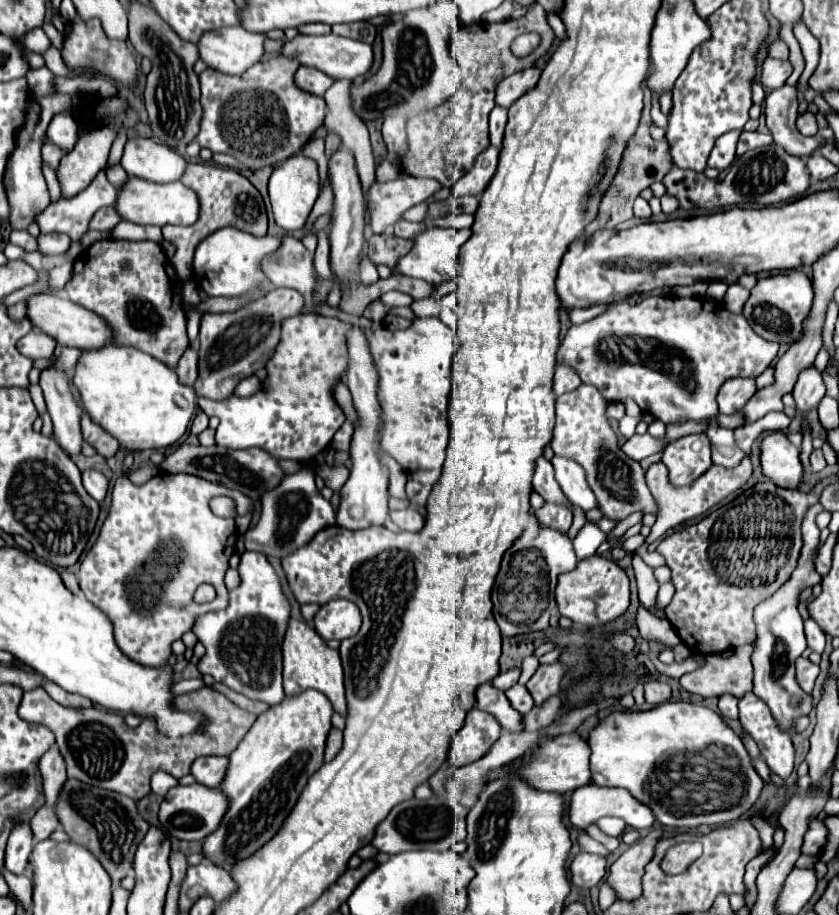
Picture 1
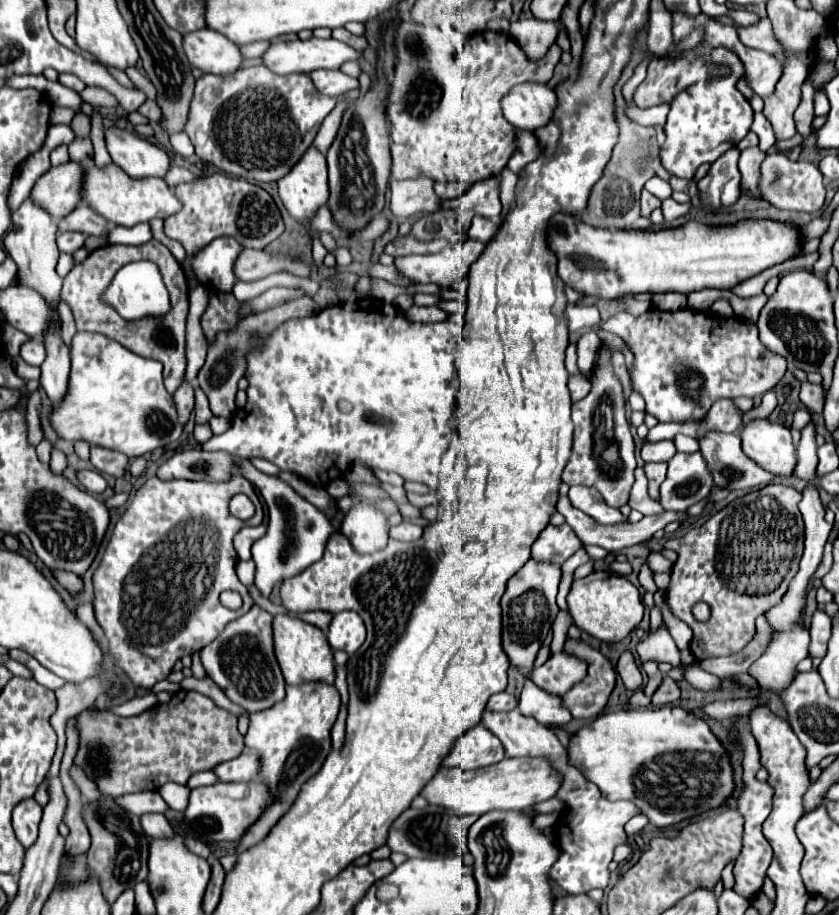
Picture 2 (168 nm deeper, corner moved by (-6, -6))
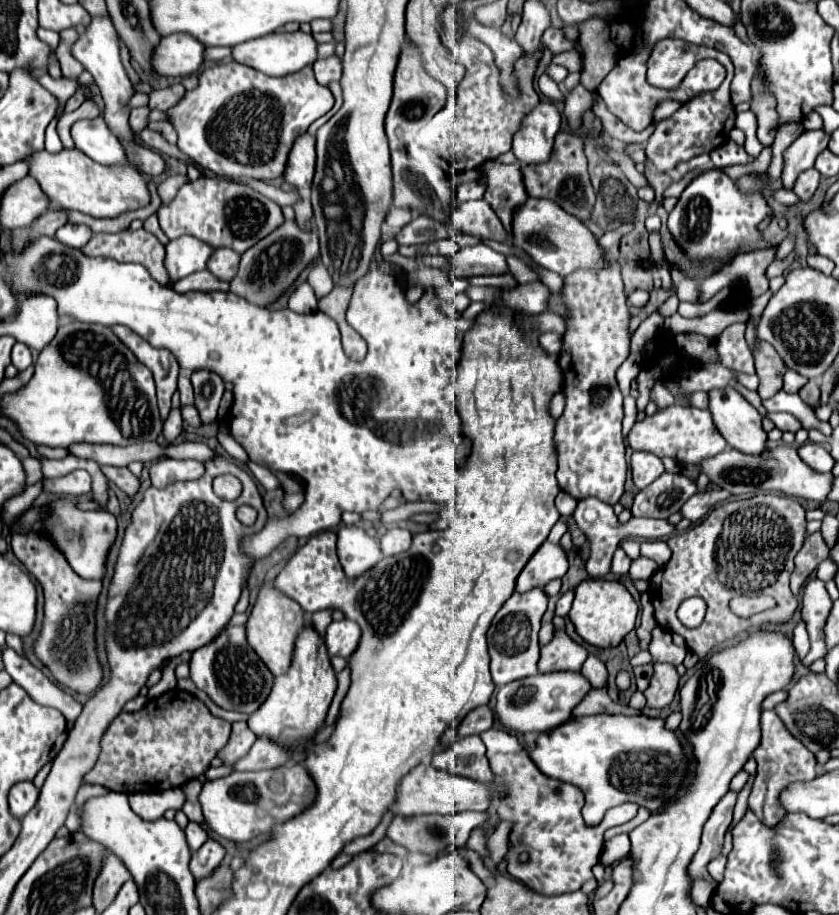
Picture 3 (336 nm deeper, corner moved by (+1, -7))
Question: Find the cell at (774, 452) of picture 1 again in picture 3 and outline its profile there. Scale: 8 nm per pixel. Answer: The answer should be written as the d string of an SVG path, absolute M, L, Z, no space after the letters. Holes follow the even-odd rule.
M720 388L708 392L708 412L714 418L714 426L726 438L728 446L744 454L762 454L766 450L766 432L762 430L762 416L746 402L734 388Z

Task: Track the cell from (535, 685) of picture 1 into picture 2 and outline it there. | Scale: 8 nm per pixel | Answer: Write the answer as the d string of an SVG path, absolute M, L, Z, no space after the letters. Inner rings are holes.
M557 653L557 655L551 655L541 667L533 671L531 681L543 691L561 697L585 675L587 675L585 661L567 653Z

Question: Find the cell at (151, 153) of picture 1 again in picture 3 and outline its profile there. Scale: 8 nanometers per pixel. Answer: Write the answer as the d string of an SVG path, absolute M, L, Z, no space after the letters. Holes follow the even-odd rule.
M98 116L94 120L78 120L74 128L70 128L72 140L76 150L84 152L92 160L112 166L112 164L124 164L126 154L118 138L110 132L104 118Z

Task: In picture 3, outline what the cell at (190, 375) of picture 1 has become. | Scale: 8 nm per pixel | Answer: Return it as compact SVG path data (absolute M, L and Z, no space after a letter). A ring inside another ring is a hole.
M172 410L170 416L168 416L168 420L164 422L162 434L164 434L166 442L174 442L180 436L180 432L182 432L182 416L180 416L180 410Z

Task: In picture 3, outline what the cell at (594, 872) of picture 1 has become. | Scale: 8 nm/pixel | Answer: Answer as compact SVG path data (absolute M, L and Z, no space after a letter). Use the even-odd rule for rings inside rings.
M490 728L482 732L480 738L486 744L492 774L506 788L506 794L498 802L498 816L512 824L508 834L508 852L504 856L508 862L508 872L512 878L520 880L526 888L538 894L564 894L580 890L586 880L594 878L592 866L600 860L604 832L632 820L638 812L638 804L614 806L606 812L600 826L588 828L580 812L584 796L578 786L540 774L518 738L502 728ZM520 852L528 852L530 862L520 864Z

